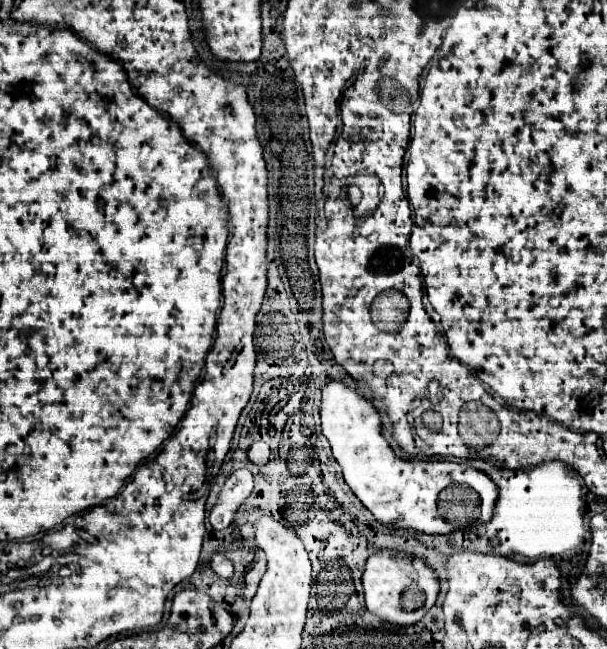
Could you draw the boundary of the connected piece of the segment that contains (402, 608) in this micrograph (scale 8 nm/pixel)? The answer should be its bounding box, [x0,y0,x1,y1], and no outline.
[363,549,439,625]

